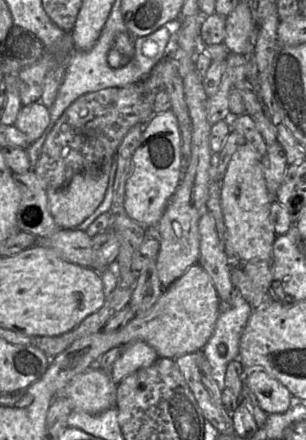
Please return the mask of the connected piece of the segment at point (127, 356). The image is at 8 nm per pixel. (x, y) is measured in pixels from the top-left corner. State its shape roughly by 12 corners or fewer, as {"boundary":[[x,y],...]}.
{"boundary":[[144,341],[123,346],[110,367],[118,384],[152,365],[157,352]]}

